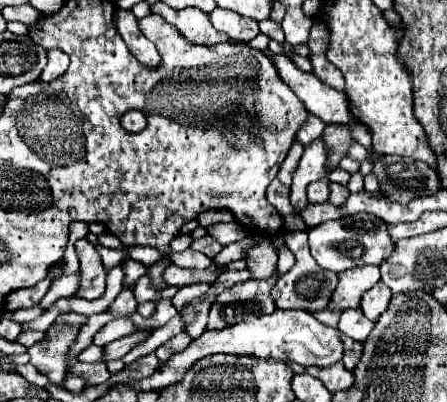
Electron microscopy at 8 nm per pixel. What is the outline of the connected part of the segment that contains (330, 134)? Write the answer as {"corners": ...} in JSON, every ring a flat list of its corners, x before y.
{"corners":[[328,125,324,131,324,139,330,149,330,169,336,169,352,143,350,129,344,125]]}

